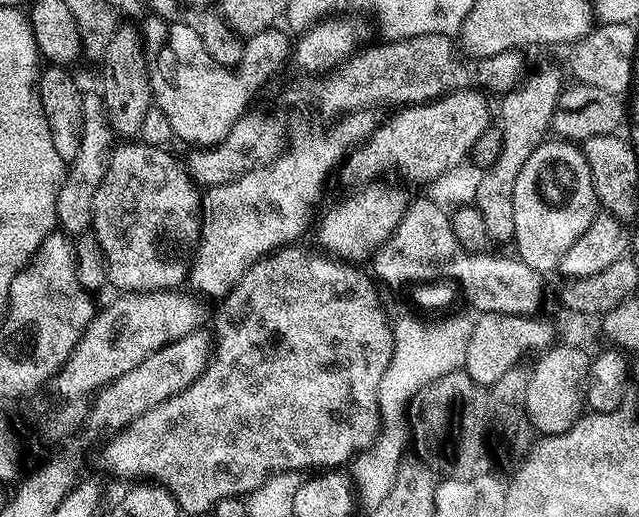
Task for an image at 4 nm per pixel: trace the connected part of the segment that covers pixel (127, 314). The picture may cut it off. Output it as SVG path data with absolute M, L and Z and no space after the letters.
M174 288L125 292L117 296L121 298L115 299L106 310L98 309L57 374L55 387L61 396L75 398L92 395L123 376L123 372L131 372L135 364L143 364L143 360L159 352L159 348L202 329L207 322L205 306L201 303L204 301L183 291Z

